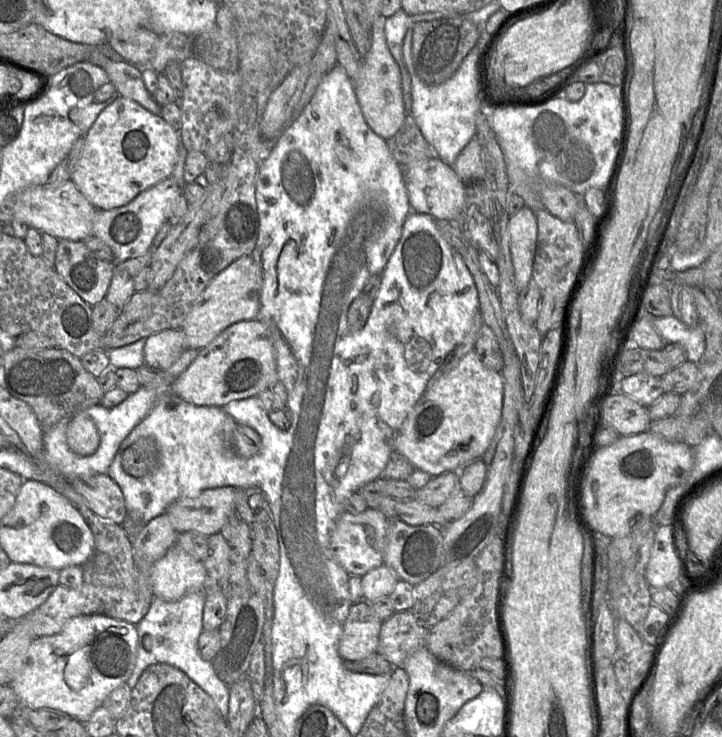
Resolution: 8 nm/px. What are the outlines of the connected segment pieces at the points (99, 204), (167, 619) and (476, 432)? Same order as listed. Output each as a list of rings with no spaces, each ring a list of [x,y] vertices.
[[[119,96],[97,117],[84,135],[84,144],[71,181],[97,209],[112,210],[132,201],[141,192],[171,176],[179,155],[180,131],[132,99]]]
[[[204,592],[190,593],[177,601],[168,602],[153,597],[150,608],[143,619],[134,624],[138,633],[136,662],[132,674],[126,681],[132,689],[143,671],[155,663],[172,665],[183,671],[214,701],[219,714],[226,720],[229,712],[230,687],[215,674],[211,661],[205,661],[198,650],[198,638],[203,631]]]
[[[472,349],[462,357],[459,363],[448,374],[446,374],[442,380],[436,379],[435,374],[432,376],[432,378],[428,382],[425,391],[416,402],[416,404],[413,406],[408,416],[402,423],[401,427],[399,428],[394,439],[394,450],[405,456],[416,469],[427,472],[433,477],[443,474],[447,471],[460,471],[460,469],[467,464],[481,459],[487,451],[501,420],[503,399],[504,383],[501,373],[484,366],[474,349]]]

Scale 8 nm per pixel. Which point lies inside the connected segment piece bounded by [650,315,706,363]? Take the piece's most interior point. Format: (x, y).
(672, 330)

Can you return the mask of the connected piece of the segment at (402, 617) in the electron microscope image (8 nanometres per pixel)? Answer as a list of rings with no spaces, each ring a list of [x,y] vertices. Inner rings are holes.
[[[411,610],[396,612],[382,623],[377,653],[385,657],[393,667],[402,667],[414,651],[426,647],[428,630],[418,622]]]

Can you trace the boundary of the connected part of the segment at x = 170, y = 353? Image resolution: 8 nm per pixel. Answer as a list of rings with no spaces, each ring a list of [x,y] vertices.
[[[181,329],[154,333],[146,338],[144,364],[167,371],[186,349],[186,336]]]

